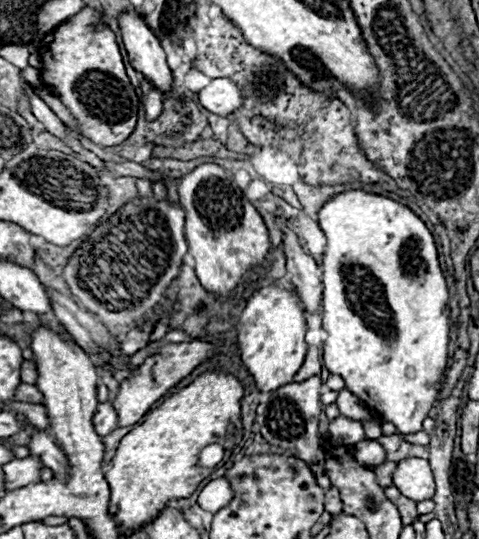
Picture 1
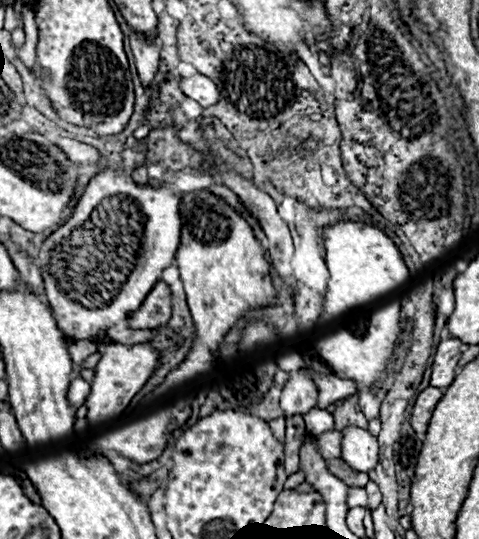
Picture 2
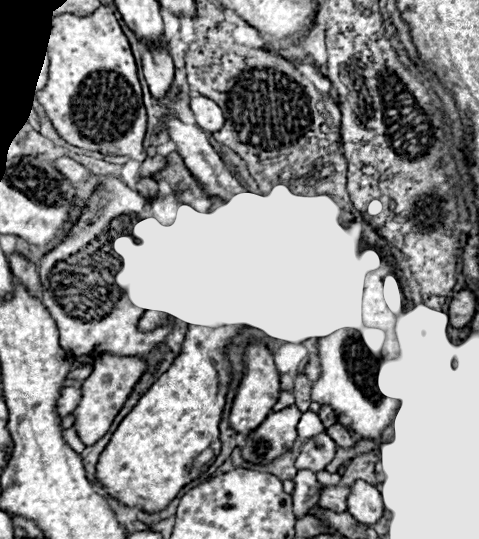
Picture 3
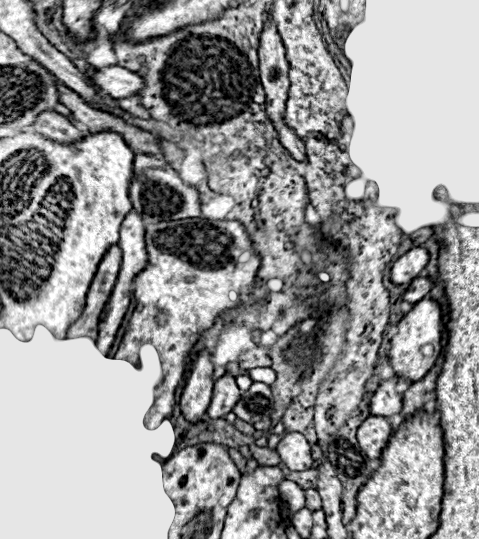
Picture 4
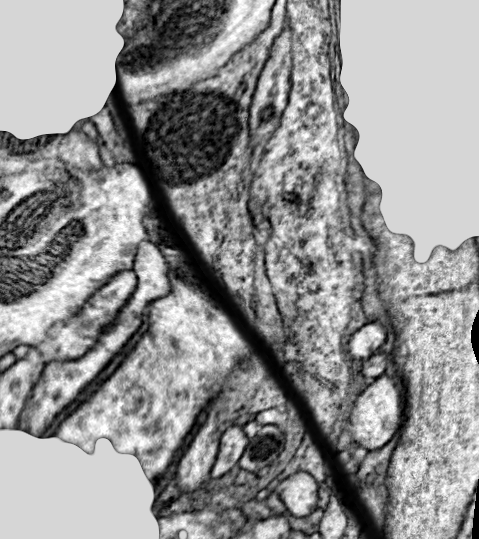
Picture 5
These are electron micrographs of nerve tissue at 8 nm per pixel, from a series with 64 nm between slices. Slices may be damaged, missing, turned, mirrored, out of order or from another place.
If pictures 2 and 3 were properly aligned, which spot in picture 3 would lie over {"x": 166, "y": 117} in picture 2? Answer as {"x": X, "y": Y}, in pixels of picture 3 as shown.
{"x": 178, "y": 141}

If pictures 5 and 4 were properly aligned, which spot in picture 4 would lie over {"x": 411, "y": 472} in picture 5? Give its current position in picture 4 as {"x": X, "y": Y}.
{"x": 460, "y": 402}

